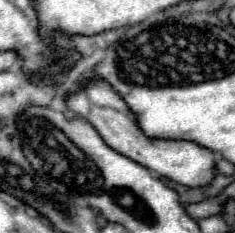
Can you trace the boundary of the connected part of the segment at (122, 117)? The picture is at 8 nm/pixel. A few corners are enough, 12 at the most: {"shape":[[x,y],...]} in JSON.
{"shape":[[86,82],[66,108],[116,152],[198,188],[216,154],[146,138],[108,82]]}

